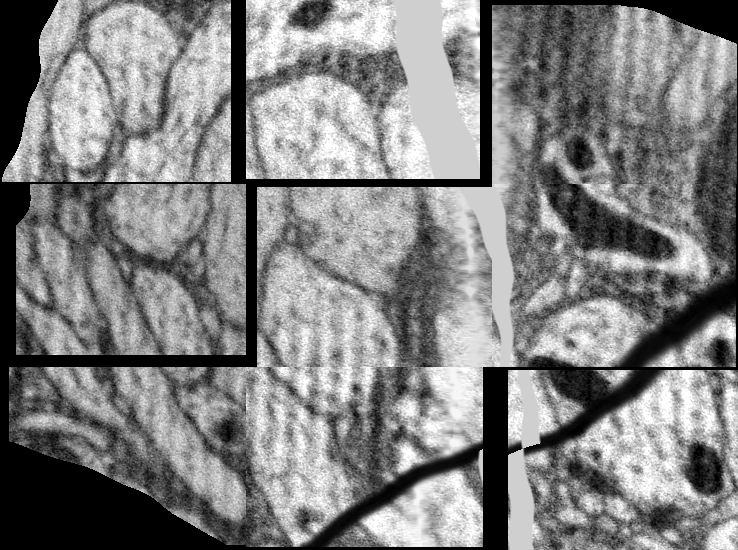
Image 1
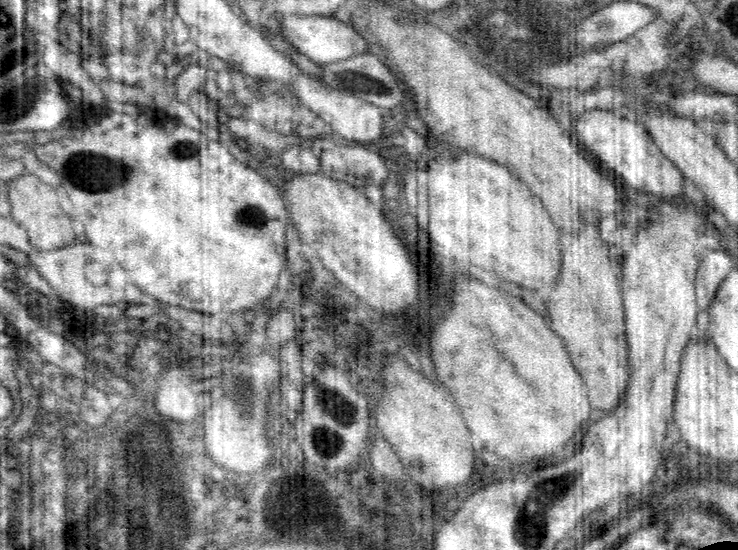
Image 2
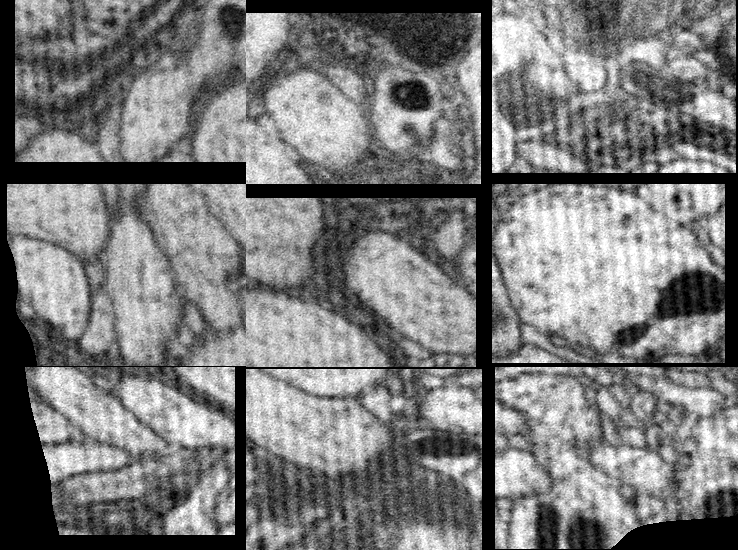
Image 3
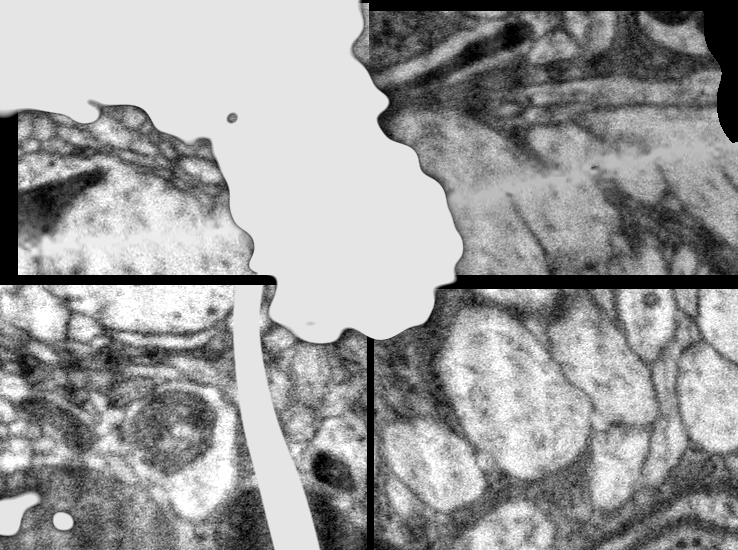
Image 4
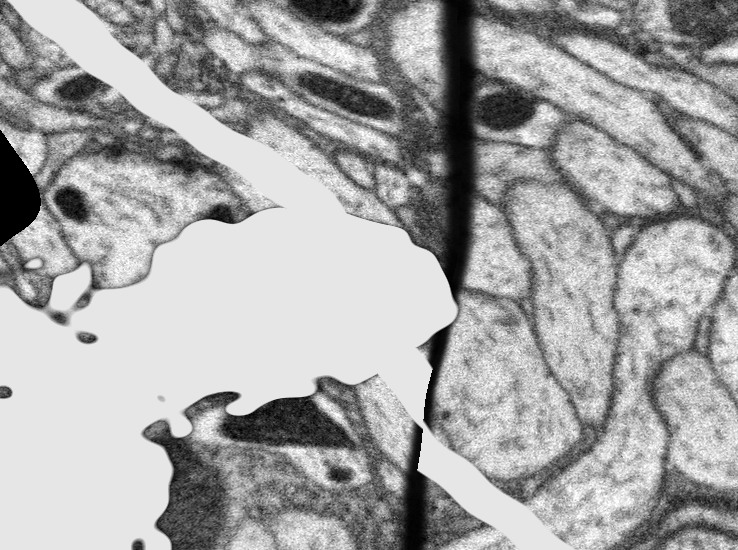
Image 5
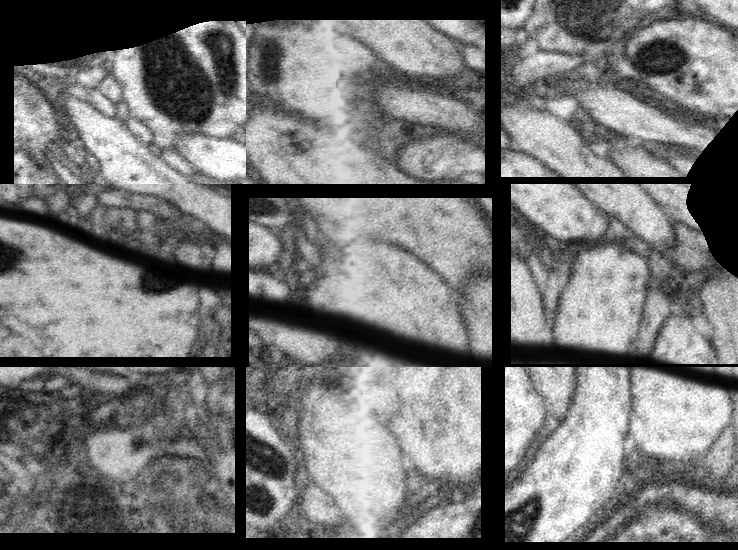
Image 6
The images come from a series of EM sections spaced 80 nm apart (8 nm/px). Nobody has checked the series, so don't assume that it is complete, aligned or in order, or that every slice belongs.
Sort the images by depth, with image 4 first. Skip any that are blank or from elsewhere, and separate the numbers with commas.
4, 3, 2, 6, 1, 5

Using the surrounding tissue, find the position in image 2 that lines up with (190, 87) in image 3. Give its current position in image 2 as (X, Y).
(583, 479)

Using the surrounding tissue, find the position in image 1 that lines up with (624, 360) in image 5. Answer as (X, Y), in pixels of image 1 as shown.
(192, 156)

